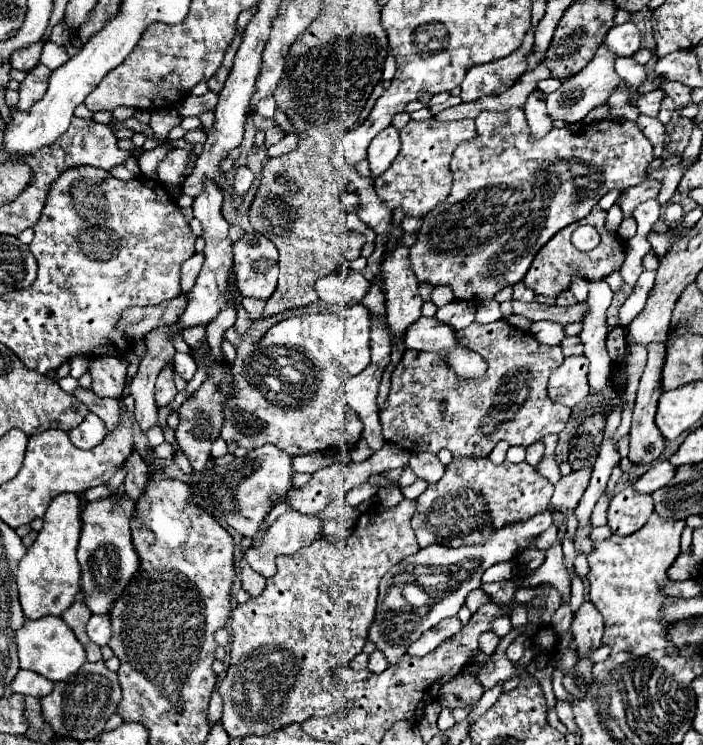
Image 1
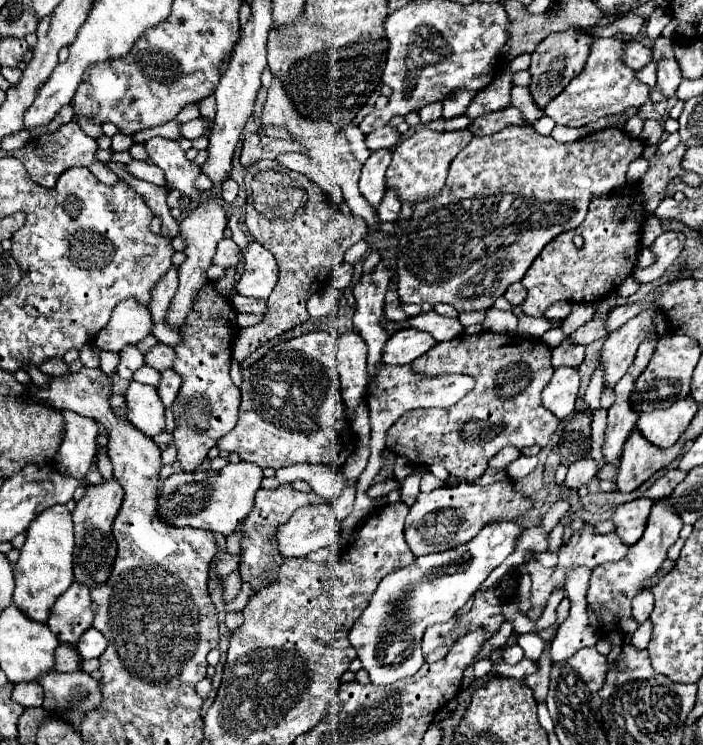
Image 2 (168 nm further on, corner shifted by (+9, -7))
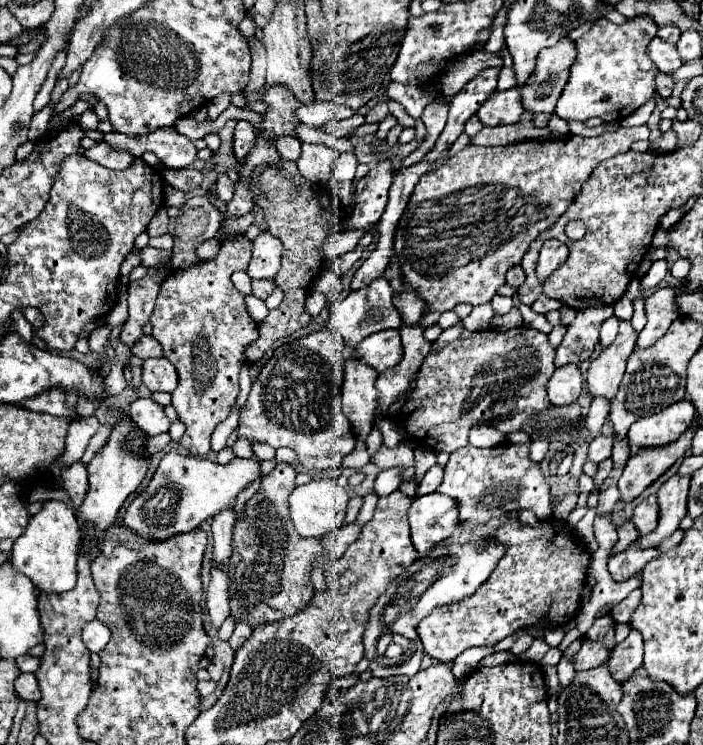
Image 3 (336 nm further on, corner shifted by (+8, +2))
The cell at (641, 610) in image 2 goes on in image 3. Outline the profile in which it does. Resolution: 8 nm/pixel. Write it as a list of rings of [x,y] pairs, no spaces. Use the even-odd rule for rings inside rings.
[[[640,588],[634,590],[634,592],[630,592],[620,604],[616,604],[612,608],[610,616],[614,616],[614,620],[618,620],[618,622],[628,622],[630,616],[634,614],[634,610],[636,610],[636,604],[640,602],[640,596],[642,596],[642,590]]]

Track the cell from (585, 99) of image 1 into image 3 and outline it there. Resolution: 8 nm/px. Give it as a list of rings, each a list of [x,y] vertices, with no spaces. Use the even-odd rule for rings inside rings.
[[[636,16],[624,24],[612,24],[598,18],[590,32],[576,40],[576,60],[570,68],[568,84],[556,104],[556,114],[562,120],[602,118],[604,122],[618,122],[630,116],[656,92],[654,62],[646,56],[646,44],[656,36],[658,26],[652,16]]]

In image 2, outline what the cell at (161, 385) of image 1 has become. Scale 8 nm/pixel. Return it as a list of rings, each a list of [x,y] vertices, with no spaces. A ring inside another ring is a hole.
[[[132,381],[127,393],[127,419],[135,425],[143,435],[155,437],[165,429],[163,403],[155,387]]]

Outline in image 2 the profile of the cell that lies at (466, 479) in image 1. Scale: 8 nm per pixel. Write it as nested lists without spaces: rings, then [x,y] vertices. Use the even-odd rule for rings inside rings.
[[[497,481],[491,485],[443,485],[431,493],[419,493],[415,505],[411,505],[407,521],[405,521],[405,539],[411,547],[413,555],[427,555],[445,549],[453,549],[457,545],[467,543],[475,537],[485,525],[501,519],[519,519],[527,517],[533,511],[533,501],[517,491],[515,481]]]

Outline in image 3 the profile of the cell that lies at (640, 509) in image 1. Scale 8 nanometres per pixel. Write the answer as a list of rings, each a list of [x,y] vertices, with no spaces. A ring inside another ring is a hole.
[[[656,496],[642,500],[642,504],[634,508],[632,522],[636,524],[640,534],[654,532],[654,528],[658,526],[658,500],[656,500]]]

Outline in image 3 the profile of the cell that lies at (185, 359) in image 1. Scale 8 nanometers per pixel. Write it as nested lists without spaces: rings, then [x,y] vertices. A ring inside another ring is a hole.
[[[164,356],[148,358],[142,364],[142,382],[152,392],[174,392],[178,384],[176,368]]]

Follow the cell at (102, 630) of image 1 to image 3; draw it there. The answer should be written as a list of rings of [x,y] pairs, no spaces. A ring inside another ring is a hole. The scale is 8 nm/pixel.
[[[92,620],[92,622],[88,622],[88,624],[84,626],[84,630],[82,630],[82,640],[84,640],[84,644],[86,644],[86,648],[88,648],[90,652],[100,652],[100,650],[104,650],[104,646],[106,646],[108,640],[110,640],[110,630],[108,630],[102,622]]]

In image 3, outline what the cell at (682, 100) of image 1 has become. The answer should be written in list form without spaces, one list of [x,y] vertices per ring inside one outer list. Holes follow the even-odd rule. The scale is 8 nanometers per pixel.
[[[666,24],[666,26],[662,26],[662,28],[658,28],[658,38],[662,38],[662,40],[668,40],[670,44],[676,44],[678,42],[678,38],[680,38],[680,28],[676,26],[676,24]]]

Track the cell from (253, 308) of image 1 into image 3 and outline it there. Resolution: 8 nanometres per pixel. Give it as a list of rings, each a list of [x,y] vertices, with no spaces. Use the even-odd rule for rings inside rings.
[[[252,280],[254,296],[258,296],[260,300],[266,300],[268,294],[272,292],[272,288],[274,288],[274,282],[270,282],[270,280]]]

